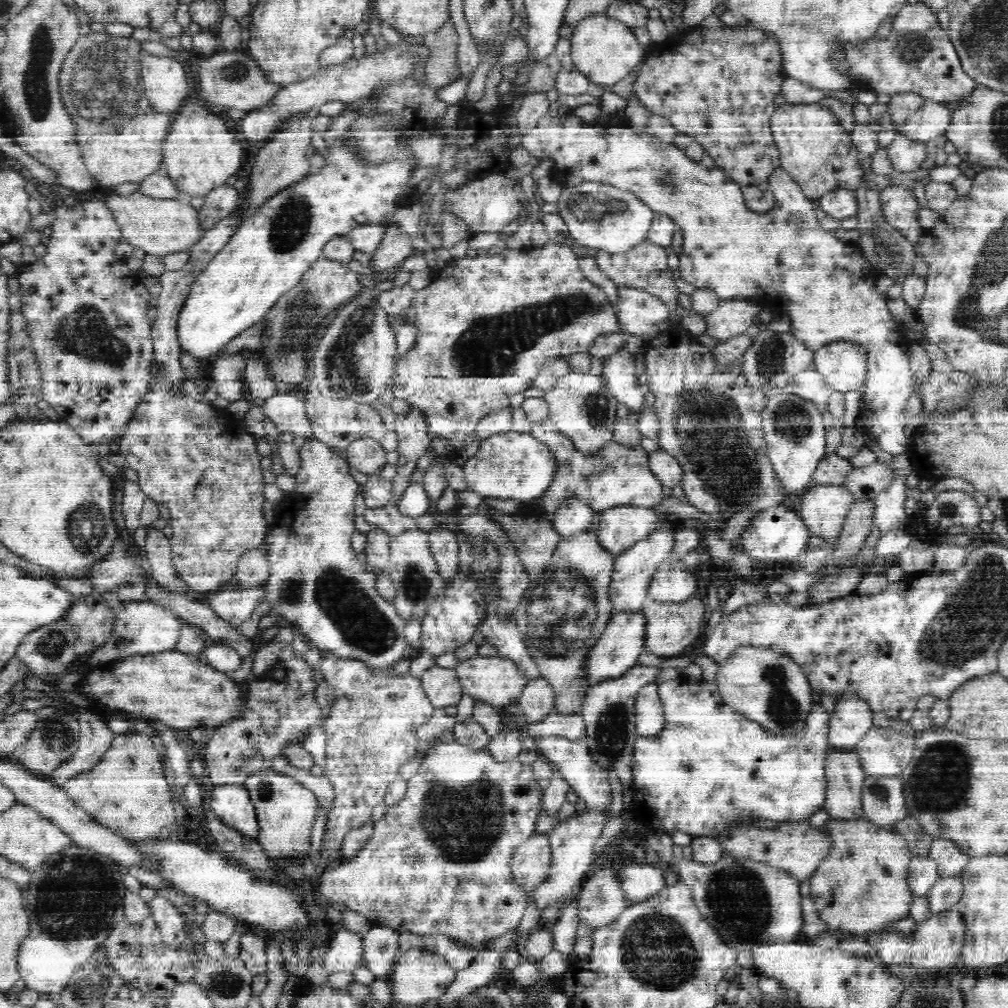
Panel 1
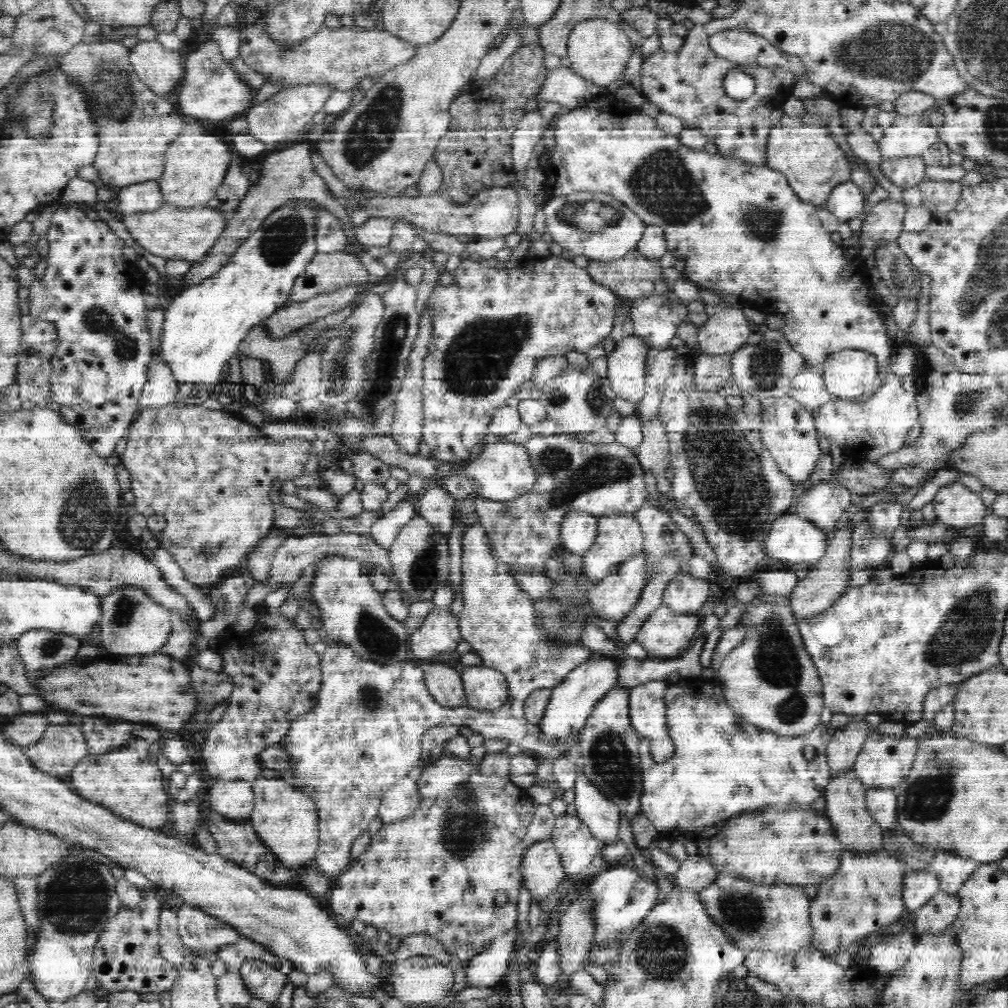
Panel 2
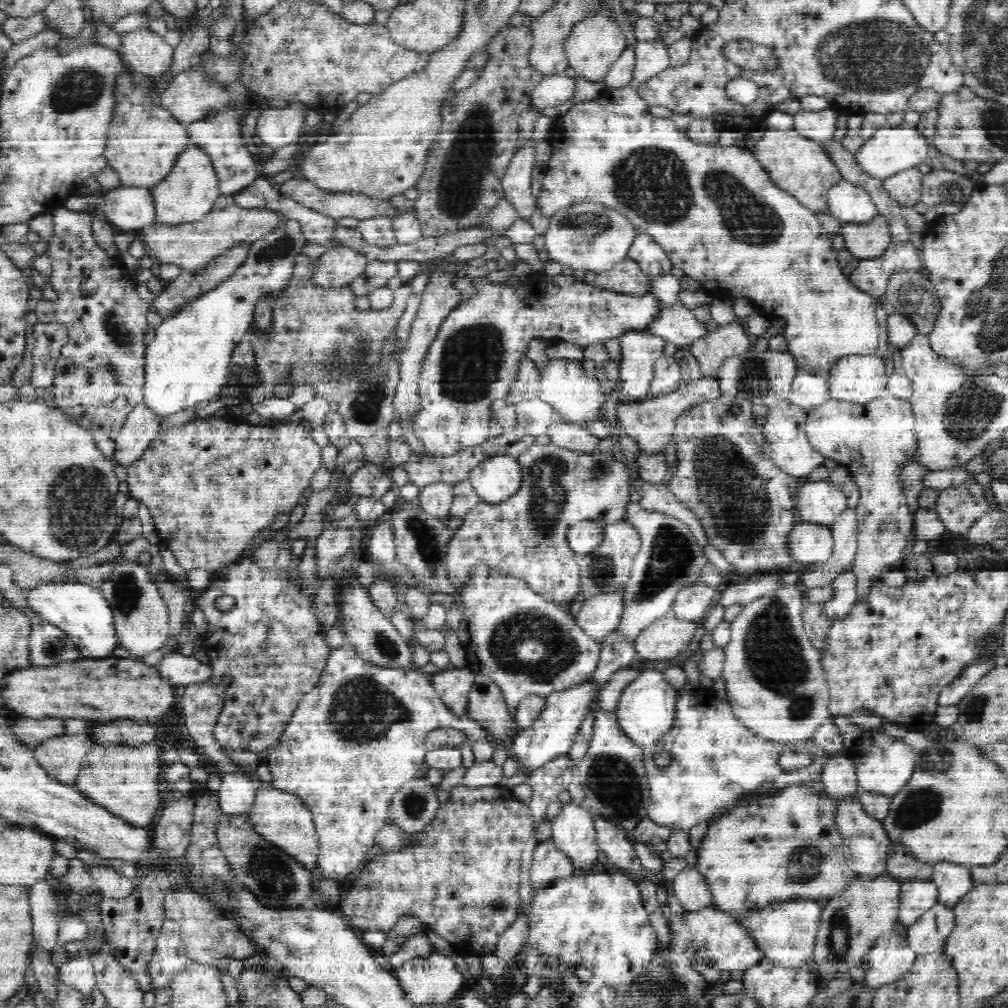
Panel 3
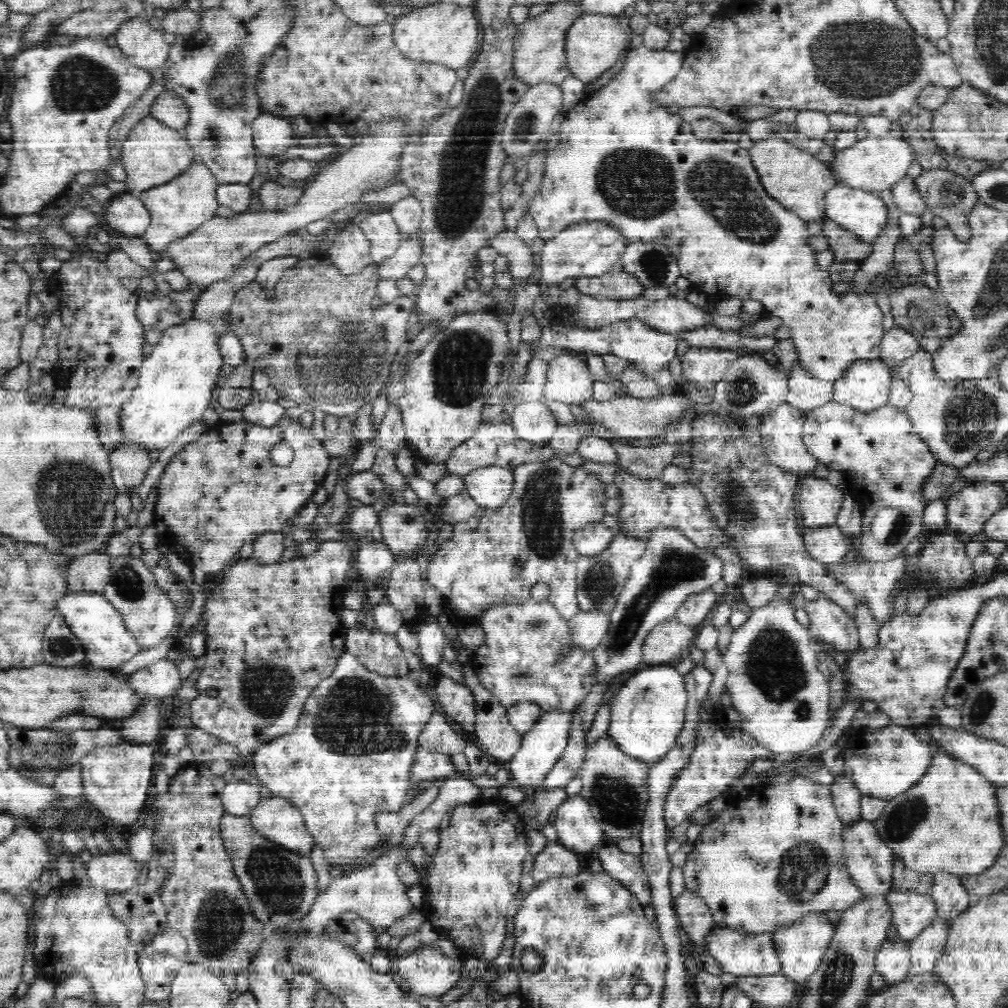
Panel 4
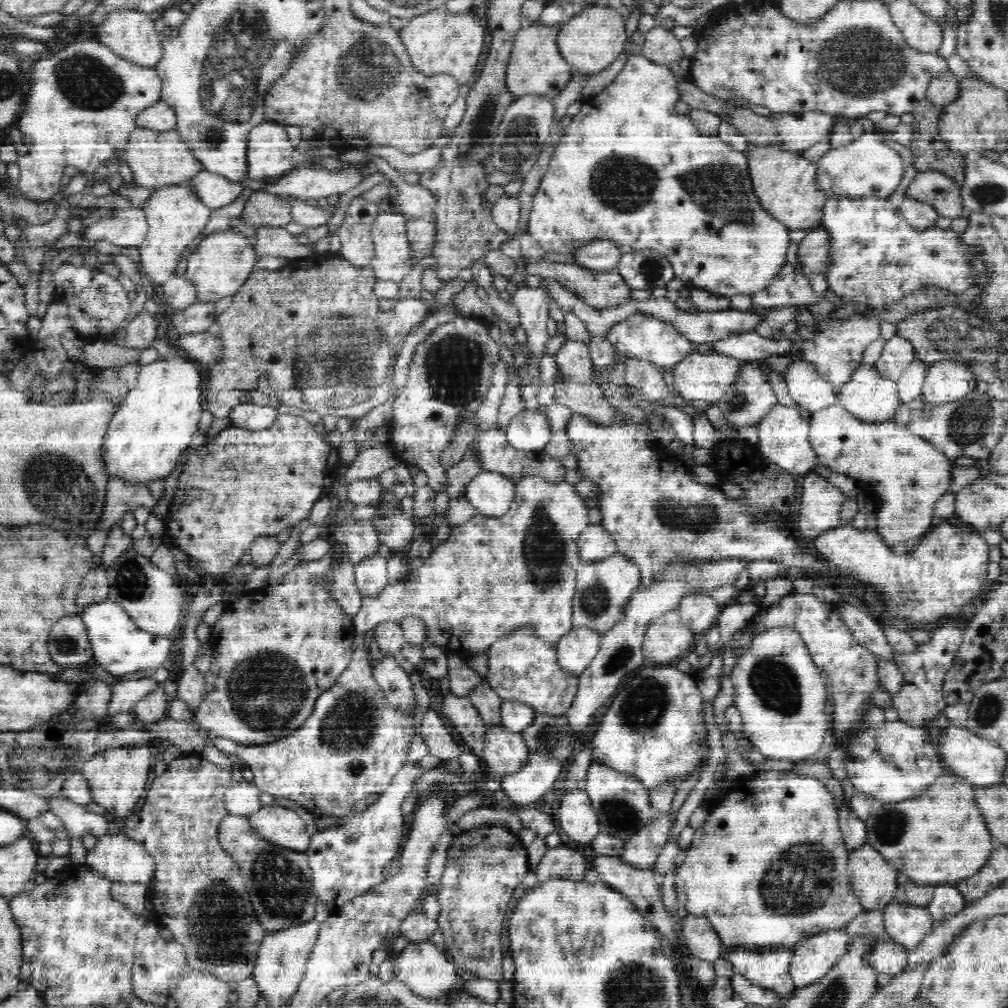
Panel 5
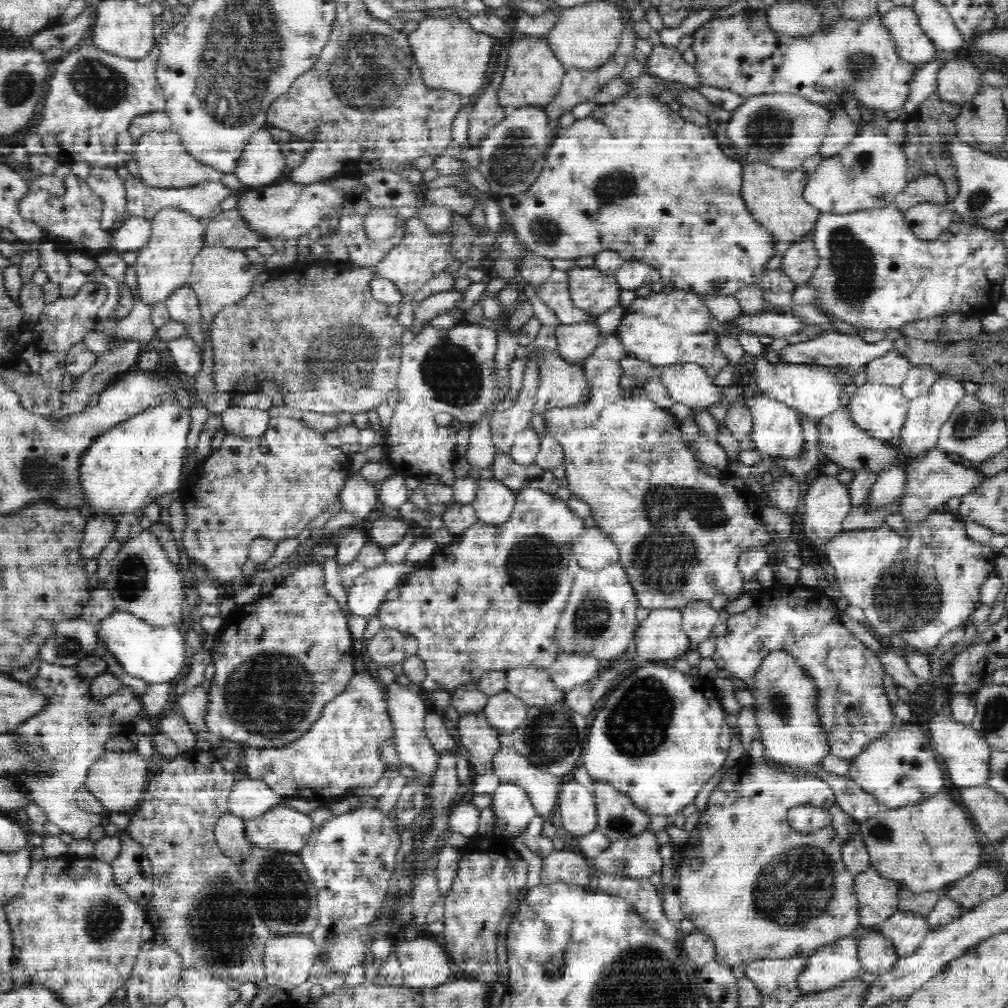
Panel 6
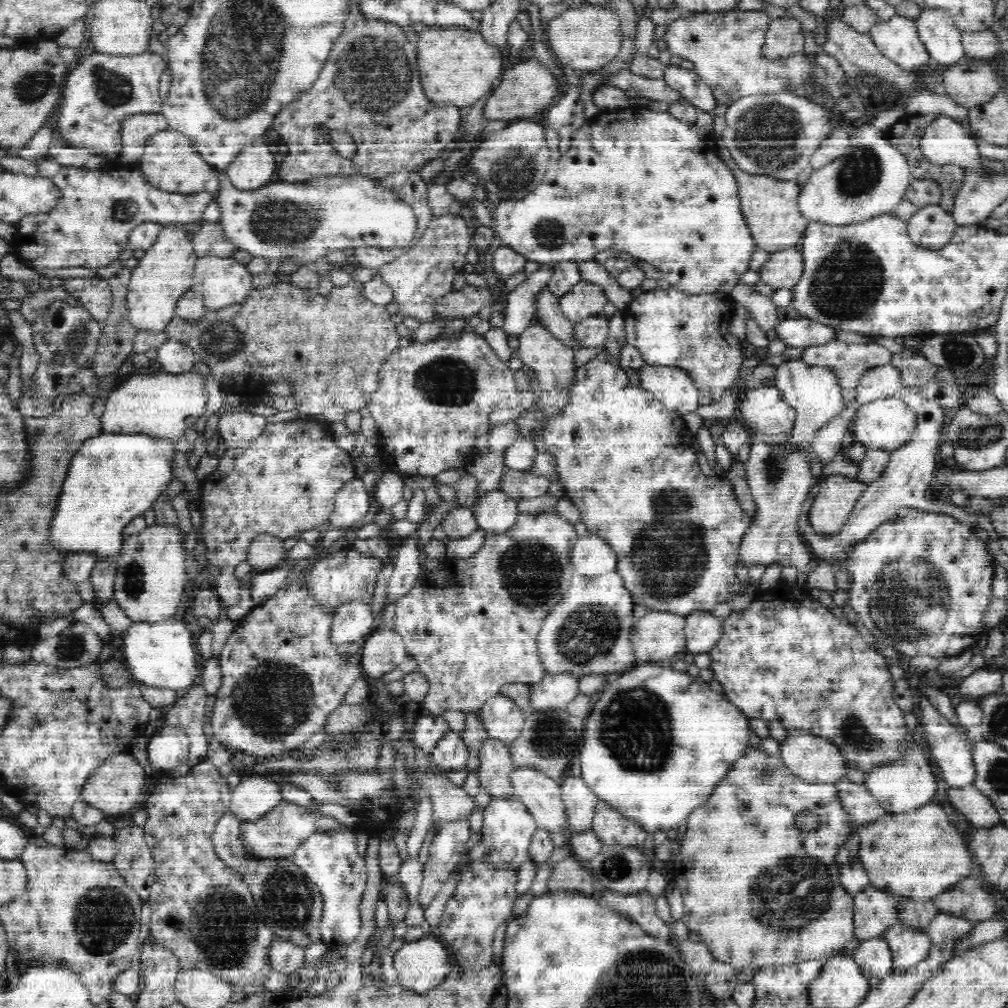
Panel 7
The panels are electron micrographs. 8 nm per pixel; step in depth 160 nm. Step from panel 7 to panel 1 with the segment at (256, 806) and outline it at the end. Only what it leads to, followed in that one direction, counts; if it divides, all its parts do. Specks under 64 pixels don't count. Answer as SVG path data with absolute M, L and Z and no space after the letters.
M215 785L211 799L207 801L206 807L207 810L211 810L216 814L216 817L224 826L228 826L240 835L244 835L245 840L257 842L262 848L262 843L260 843L259 839L260 823L258 823L250 796L242 785Z

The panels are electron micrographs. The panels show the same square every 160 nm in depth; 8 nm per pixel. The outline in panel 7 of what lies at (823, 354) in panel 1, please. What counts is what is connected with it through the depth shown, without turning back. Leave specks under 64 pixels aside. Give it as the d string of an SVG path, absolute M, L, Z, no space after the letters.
M897 392L892 396L882 396L882 398L860 404L853 420L852 429L856 434L858 443L862 443L862 445L871 449L892 451L898 449L910 439L910 430L912 430L914 424L916 424L914 411Z

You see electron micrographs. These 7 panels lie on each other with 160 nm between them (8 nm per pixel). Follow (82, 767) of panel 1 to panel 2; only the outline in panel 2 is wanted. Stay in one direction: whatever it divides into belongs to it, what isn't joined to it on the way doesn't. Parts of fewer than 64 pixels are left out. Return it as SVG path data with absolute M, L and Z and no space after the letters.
M84 715L80 726L90 757L106 754L134 738L131 735L135 724L112 720L108 716Z

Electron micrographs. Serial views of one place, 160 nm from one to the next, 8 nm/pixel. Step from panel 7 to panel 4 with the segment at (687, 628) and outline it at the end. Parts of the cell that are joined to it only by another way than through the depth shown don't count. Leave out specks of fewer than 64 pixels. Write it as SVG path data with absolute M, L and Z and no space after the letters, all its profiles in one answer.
M707 590L689 594L678 608L675 617L685 625L699 627L709 620L712 607L718 602L719 594Z

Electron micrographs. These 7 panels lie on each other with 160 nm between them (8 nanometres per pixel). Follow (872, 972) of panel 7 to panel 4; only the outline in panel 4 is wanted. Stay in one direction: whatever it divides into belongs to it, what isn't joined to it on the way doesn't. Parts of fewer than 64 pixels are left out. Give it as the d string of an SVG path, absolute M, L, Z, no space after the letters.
M887 938L876 950L874 972L880 974L888 985L902 982L909 976L912 964L909 943L899 938Z

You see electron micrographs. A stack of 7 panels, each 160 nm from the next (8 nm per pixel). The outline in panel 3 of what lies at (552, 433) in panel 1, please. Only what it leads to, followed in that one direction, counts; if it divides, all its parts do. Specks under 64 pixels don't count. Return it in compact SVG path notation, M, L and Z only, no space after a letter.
M535 444L526 448L520 455L519 461L522 465L522 474L523 474L523 485L520 487L520 490L515 494L508 498L507 501L500 503L490 503L484 502L480 500L476 506L472 507L472 510L468 510L468 512L463 517L463 523L455 530L454 538L451 538L451 544L448 549L448 568L449 575L452 579L452 585L456 587L457 592L463 588L463 585L467 582L467 576L470 572L470 568L474 566L474 564L478 564L478 562L487 562L492 566L500 566L506 574L511 574L512 576L516 576L521 578L521 580L526 581L528 585L534 590L536 593L541 594L546 598L546 600L559 600L561 604L566 604L568 600L572 600L572 596L579 592L579 576L578 576L578 565L577 565L577 556L574 554L570 548L567 541L567 532L568 528L572 526L572 524L576 524L576 522L580 520L592 519L597 521L606 522L618 522L624 520L628 505L630 502L630 492L635 489L633 486L633 478L636 476L635 473L631 471L631 469L626 465L626 461L622 459L622 455L614 452L614 450L610 450L609 452L602 452L602 450L595 449L590 453L572 451L568 448L564 448L562 446L558 446L556 444Z

